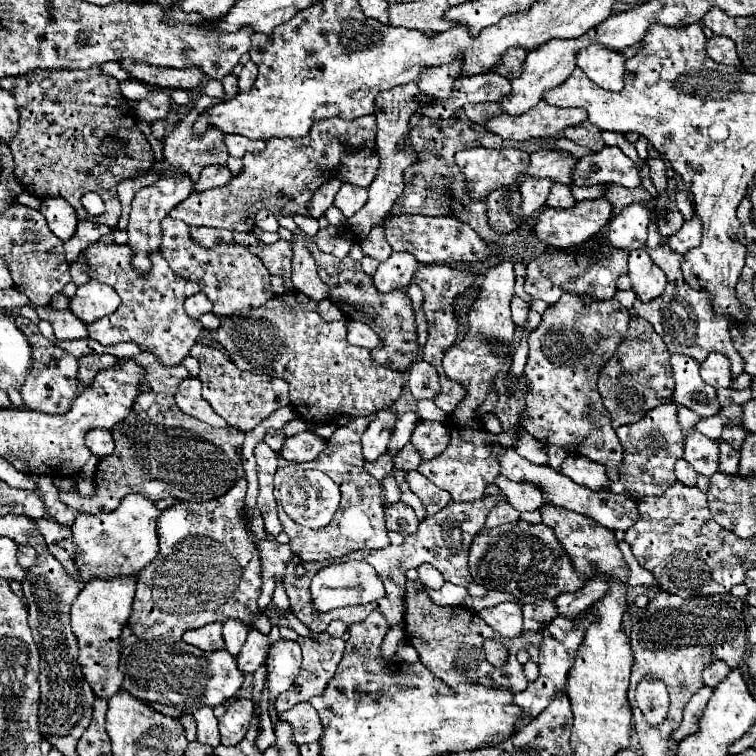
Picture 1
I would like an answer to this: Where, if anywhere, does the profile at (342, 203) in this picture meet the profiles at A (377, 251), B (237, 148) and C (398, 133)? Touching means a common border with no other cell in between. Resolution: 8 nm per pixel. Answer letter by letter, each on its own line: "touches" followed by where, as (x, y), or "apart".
A: apart
B: apart
C: touches (363, 206)

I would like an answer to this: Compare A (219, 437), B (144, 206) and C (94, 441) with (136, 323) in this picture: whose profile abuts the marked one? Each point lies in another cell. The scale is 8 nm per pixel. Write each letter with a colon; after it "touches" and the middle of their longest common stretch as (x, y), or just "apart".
A: touches (160, 359)
B: touches (136, 269)
C: apart

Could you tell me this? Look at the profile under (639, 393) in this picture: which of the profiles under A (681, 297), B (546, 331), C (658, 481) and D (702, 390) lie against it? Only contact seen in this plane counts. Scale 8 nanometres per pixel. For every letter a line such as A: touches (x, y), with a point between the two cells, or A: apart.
A: touches (654, 330)
B: touches (604, 367)
C: touches (645, 414)
D: touches (673, 377)

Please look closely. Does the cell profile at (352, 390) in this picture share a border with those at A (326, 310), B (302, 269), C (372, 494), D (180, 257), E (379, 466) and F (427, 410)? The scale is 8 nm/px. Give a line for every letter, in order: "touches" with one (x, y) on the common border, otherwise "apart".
A: touches (327, 320)
B: touches (305, 296)
C: touches (363, 415)
D: touches (249, 309)
E: apart
F: apart

